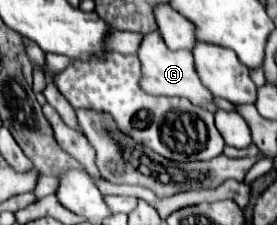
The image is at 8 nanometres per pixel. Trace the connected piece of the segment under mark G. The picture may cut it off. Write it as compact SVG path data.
M151 32L143 38L141 48L139 48L139 60L141 60L141 70L143 70L143 80L141 86L145 92L155 94L155 96L179 96L179 98L187 98L191 104L207 110L207 112L217 112L217 104L215 104L215 96L207 90L207 86L203 86L197 70L195 70L195 62L193 62L193 54L189 50L169 50L161 38L159 32Z

